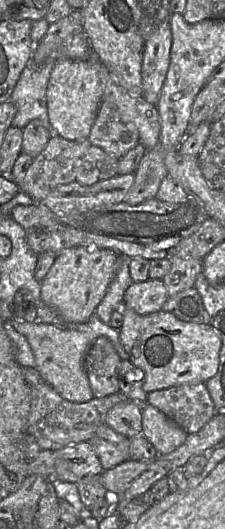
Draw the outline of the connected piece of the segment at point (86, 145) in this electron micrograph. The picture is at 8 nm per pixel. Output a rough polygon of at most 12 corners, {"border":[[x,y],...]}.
{"border":[[50,137],[18,185],[34,203],[60,185],[118,175],[88,139]]}

